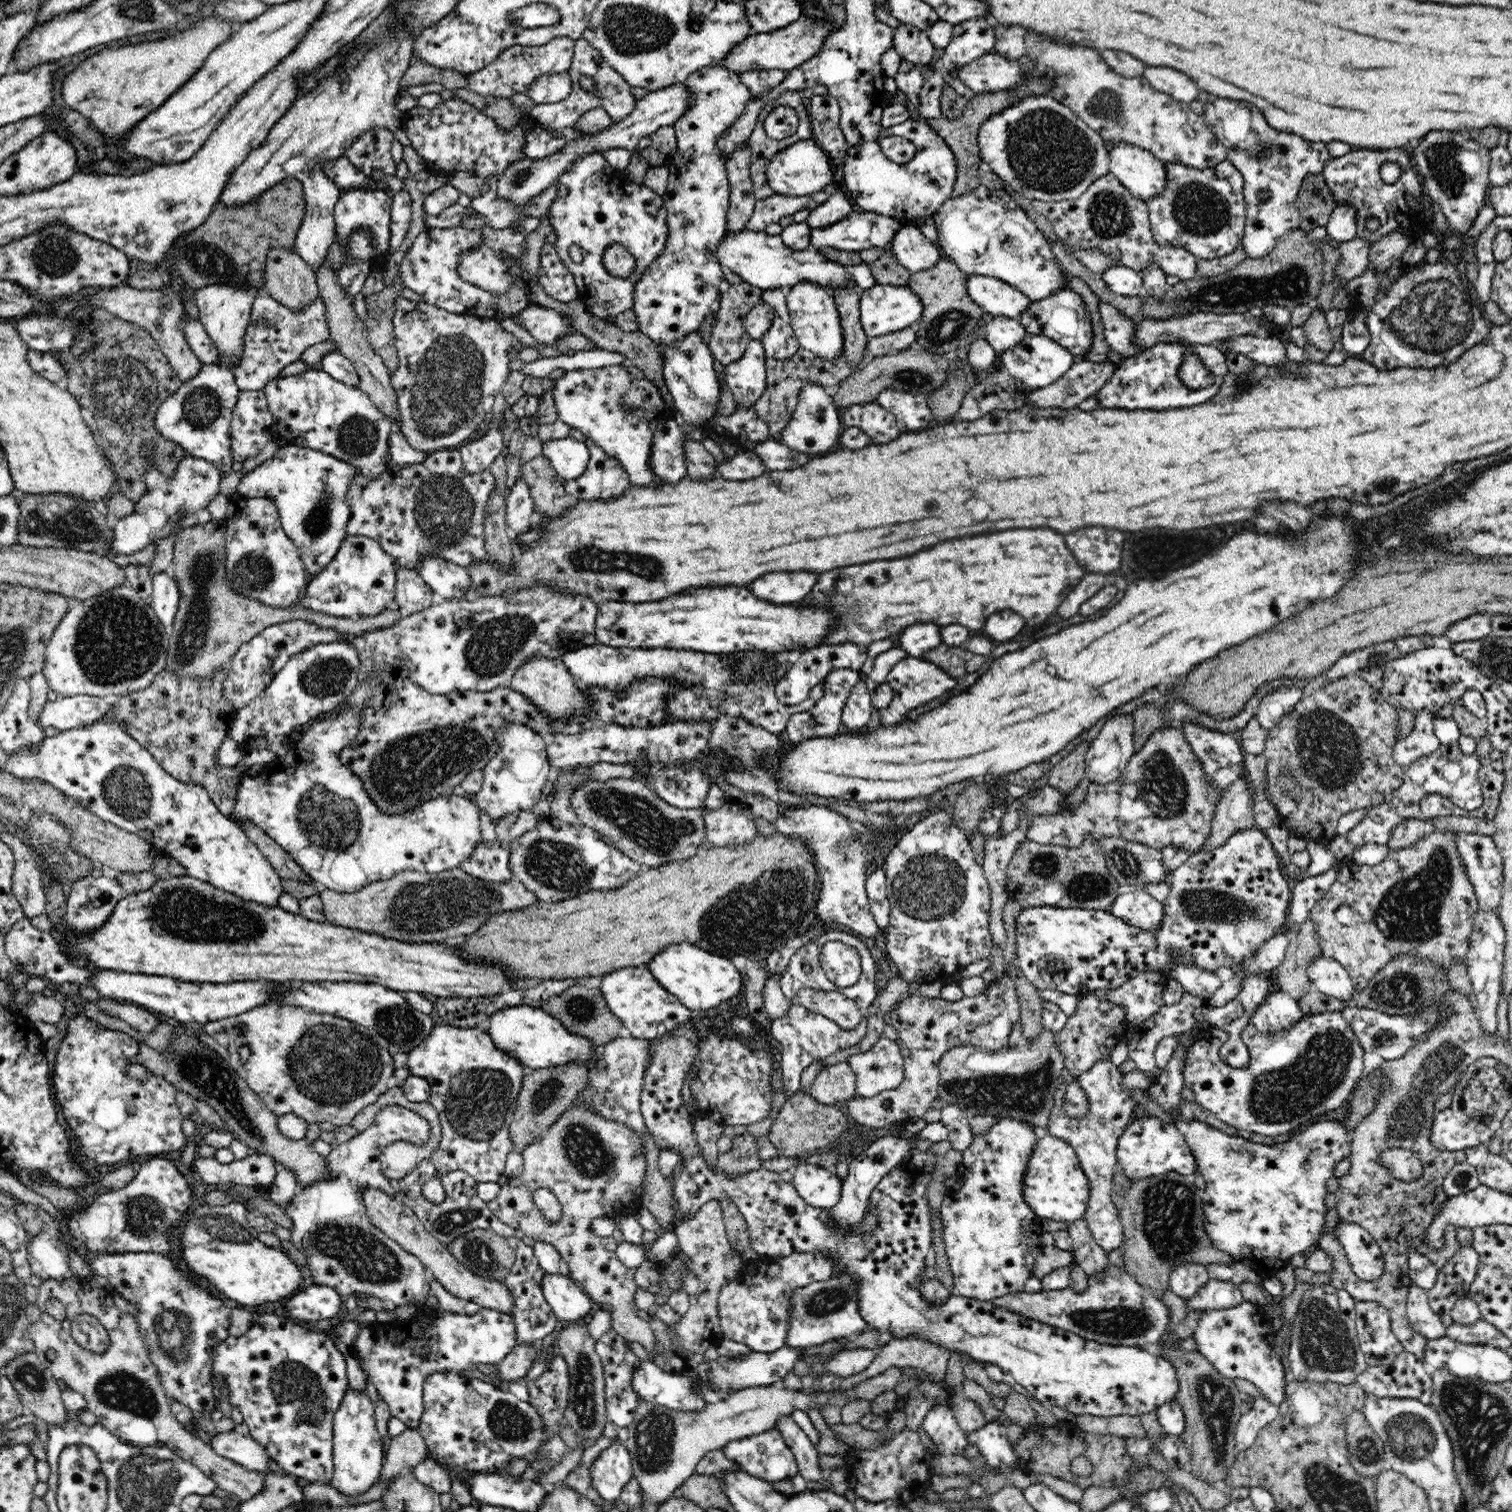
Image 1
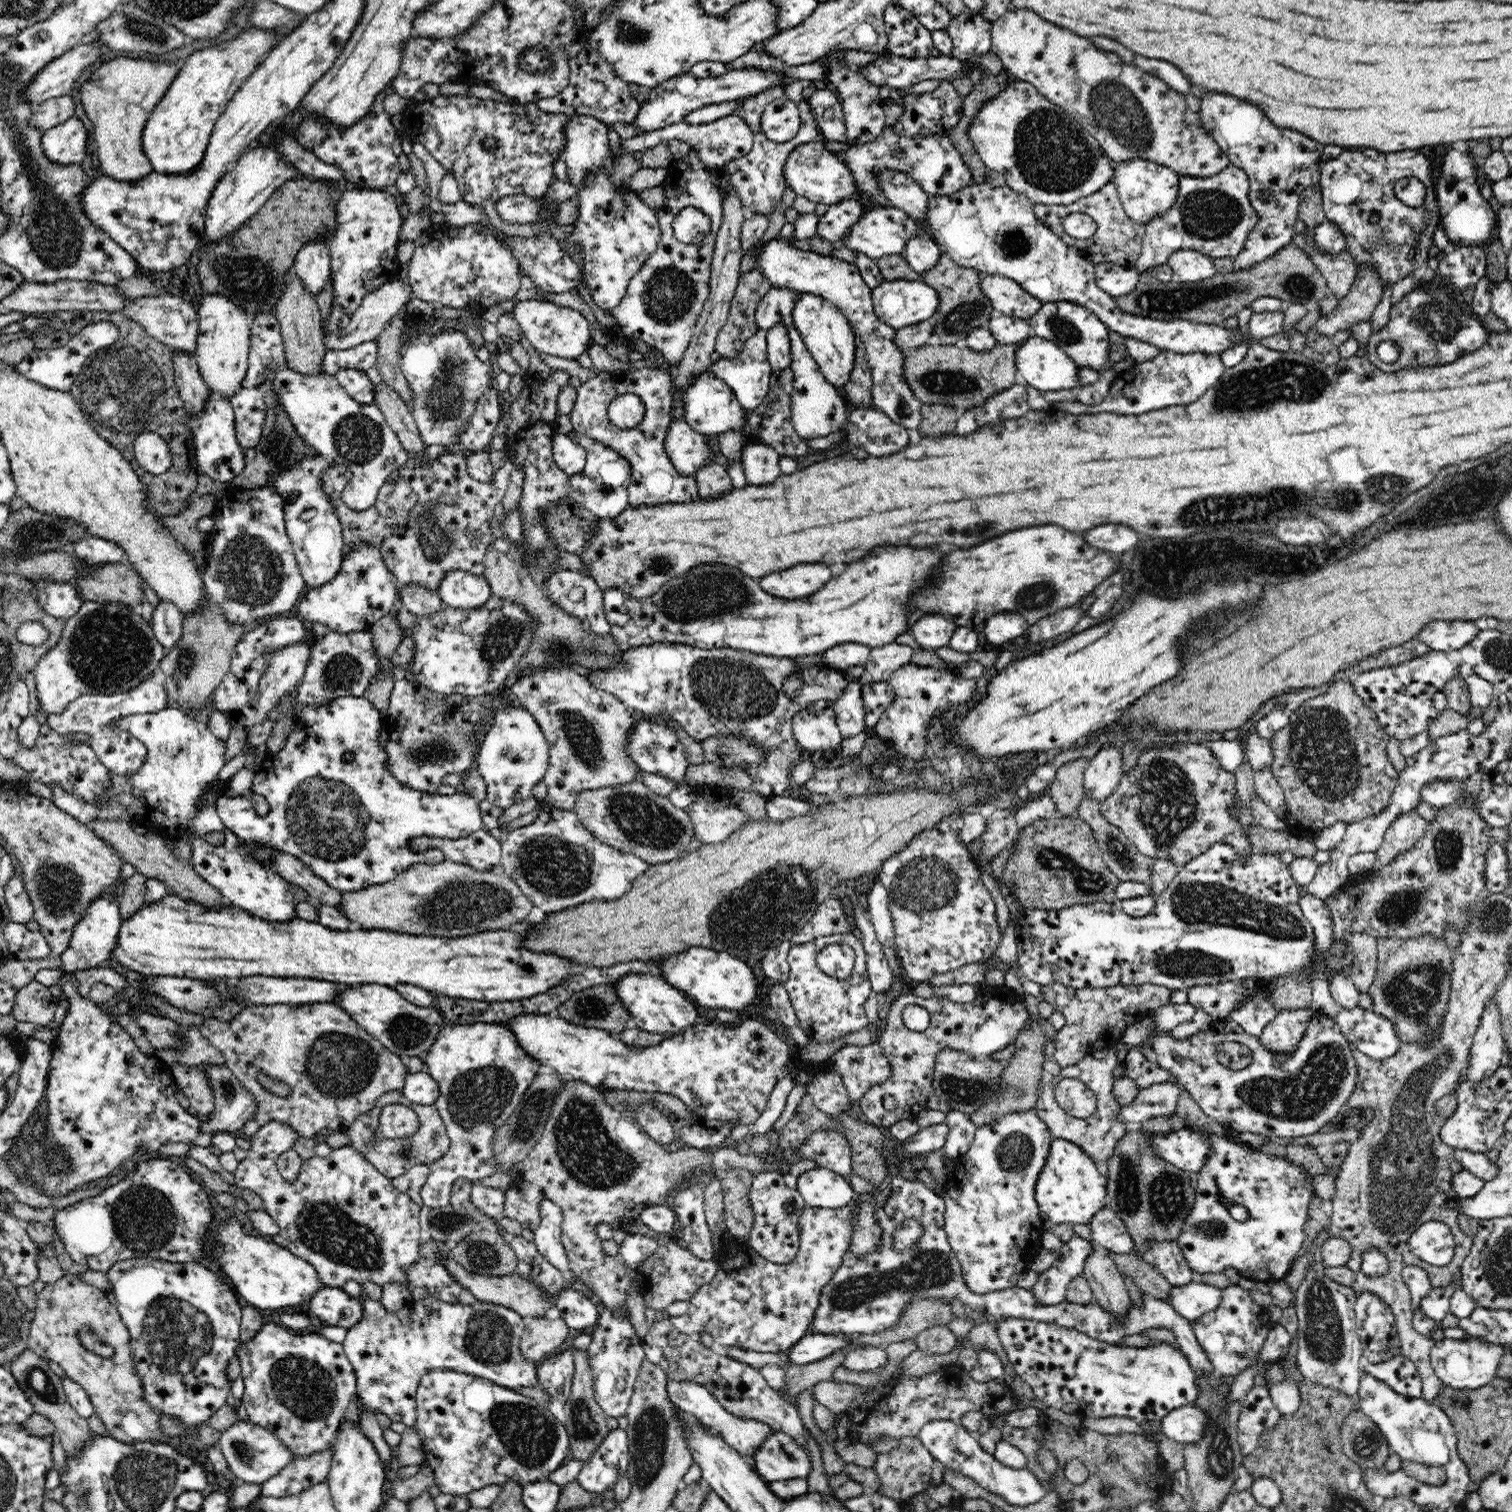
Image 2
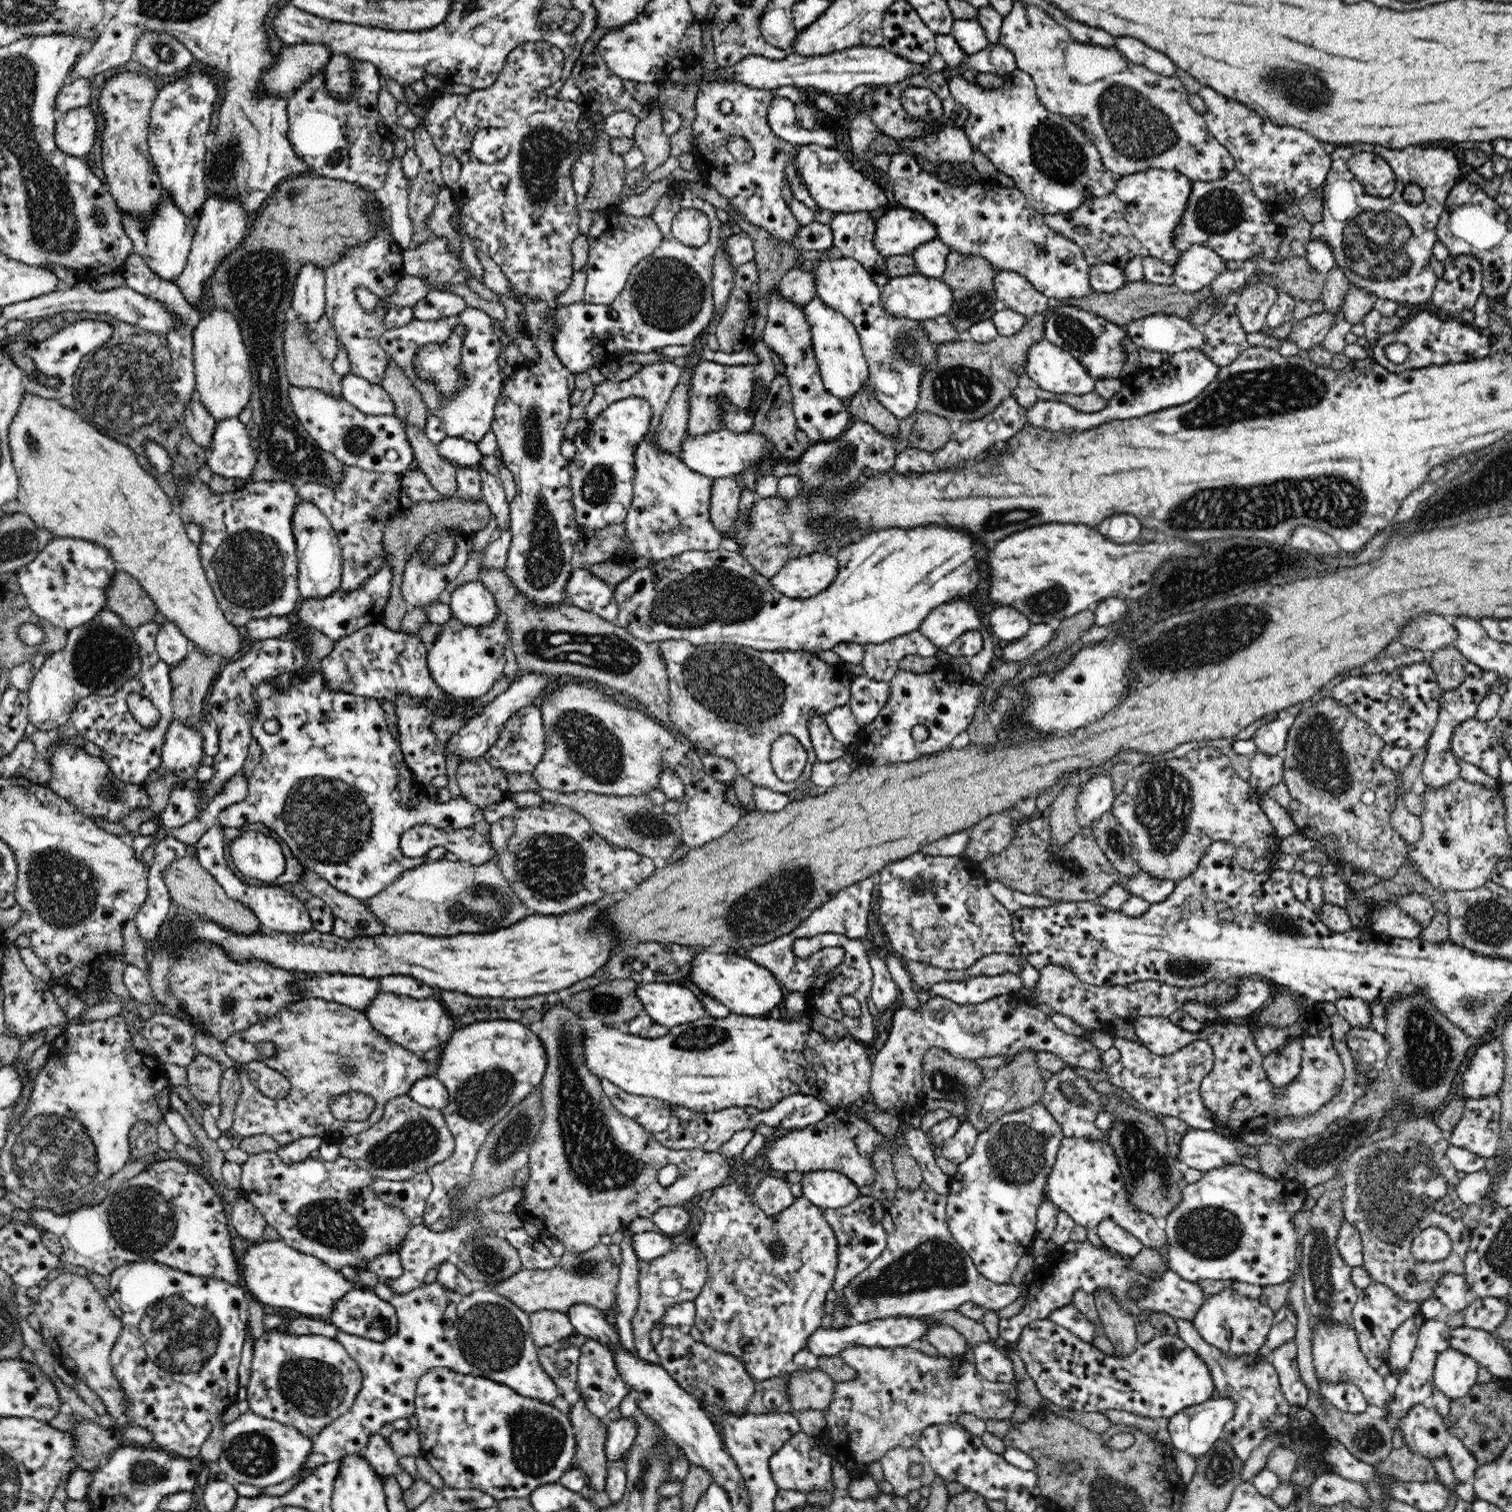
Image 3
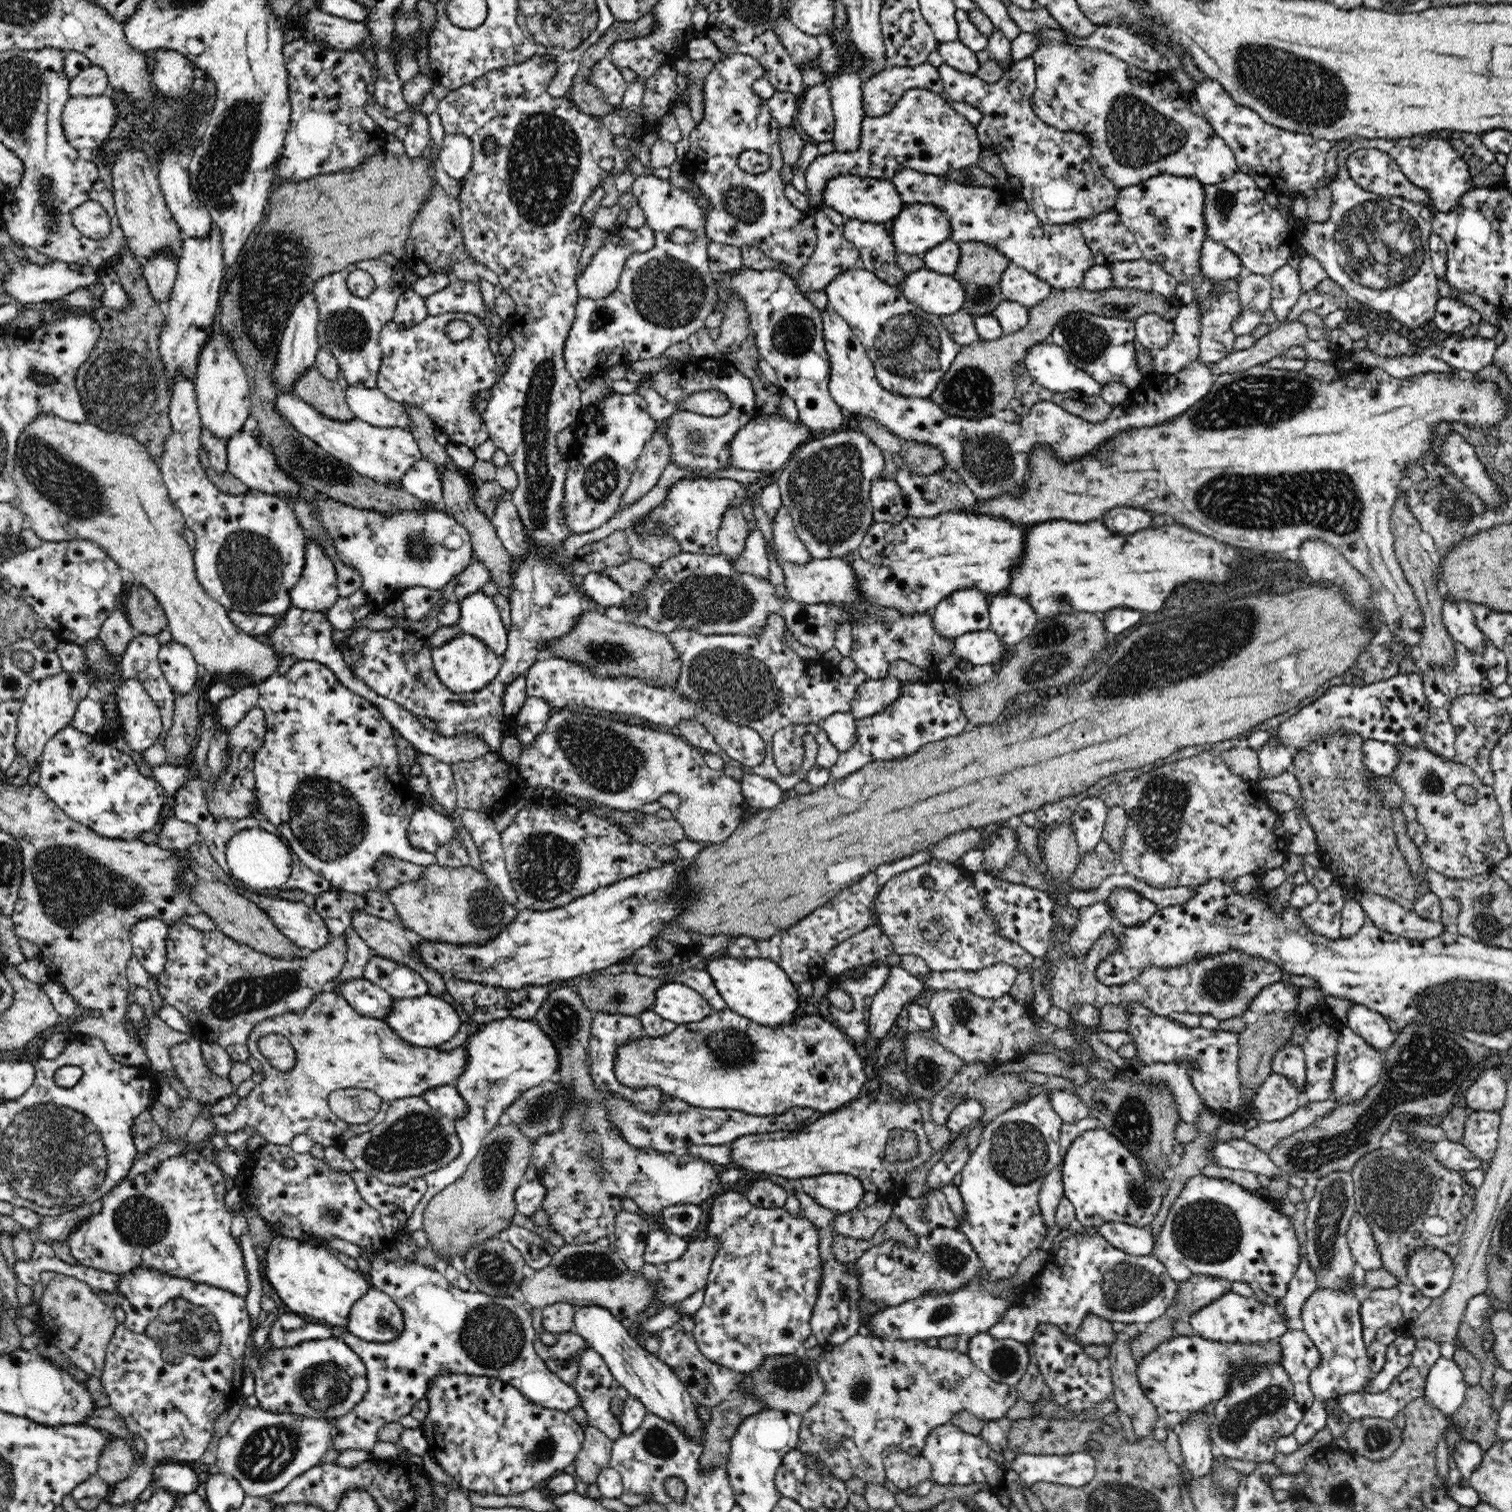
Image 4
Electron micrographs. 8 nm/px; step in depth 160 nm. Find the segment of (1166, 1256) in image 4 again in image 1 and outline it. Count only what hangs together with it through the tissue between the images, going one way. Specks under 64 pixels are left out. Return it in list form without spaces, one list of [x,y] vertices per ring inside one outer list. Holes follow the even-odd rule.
[[[1178,1120],[1174,1122],[1178,1130],[1184,1135],[1186,1142],[1188,1143],[1189,1149],[1195,1158],[1197,1166],[1197,1173],[1202,1174],[1205,1180],[1205,1189],[1200,1192],[1202,1197],[1202,1211],[1204,1211],[1204,1229],[1210,1237],[1210,1241],[1214,1243],[1216,1248],[1230,1254],[1234,1258],[1235,1262],[1242,1263],[1247,1267],[1250,1267],[1253,1271],[1256,1271],[1260,1276],[1267,1277],[1276,1274],[1280,1268],[1284,1268],[1289,1264],[1290,1258],[1294,1254],[1300,1252],[1310,1252],[1317,1248],[1318,1241],[1323,1237],[1324,1224],[1326,1224],[1326,1204],[1324,1203],[1324,1196],[1327,1193],[1327,1182],[1334,1176],[1334,1166],[1351,1156],[1350,1142],[1348,1130],[1346,1129],[1345,1123],[1340,1123],[1335,1120],[1324,1120],[1312,1123],[1304,1130],[1300,1130],[1298,1134],[1291,1133],[1291,1137],[1286,1142],[1273,1143],[1272,1145],[1264,1145],[1260,1143],[1254,1143],[1250,1138],[1245,1139],[1240,1135],[1228,1135],[1207,1123],[1194,1121],[1194,1120]]]

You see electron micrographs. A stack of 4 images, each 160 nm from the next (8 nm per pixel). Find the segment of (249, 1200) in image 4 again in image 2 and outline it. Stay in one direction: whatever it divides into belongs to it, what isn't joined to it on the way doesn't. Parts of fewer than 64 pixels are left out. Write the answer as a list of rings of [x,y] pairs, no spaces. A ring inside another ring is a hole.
[[[271,1120],[267,1122],[264,1126],[259,1128],[259,1131],[256,1132],[254,1136],[251,1137],[251,1145],[248,1150],[248,1154],[244,1160],[239,1161],[237,1169],[234,1172],[235,1176],[235,1184],[240,1188],[250,1189],[254,1191],[254,1193],[258,1194],[262,1201],[264,1201],[264,1210],[278,1223],[278,1227],[280,1227],[280,1234],[282,1238],[286,1240],[286,1248],[298,1256],[298,1258],[303,1258],[307,1260],[317,1272],[317,1277],[320,1279],[320,1282],[326,1287],[338,1287],[342,1289],[344,1286],[344,1282],[348,1282],[348,1280],[354,1280],[358,1284],[363,1284],[368,1280],[368,1282],[374,1282],[374,1284],[378,1284],[378,1286],[384,1286],[384,1284],[388,1283],[398,1283],[406,1284],[410,1283],[410,1287],[414,1288],[412,1282],[408,1282],[408,1277],[406,1277],[406,1268],[410,1268],[410,1266],[419,1265],[421,1263],[420,1259],[420,1207],[418,1204],[412,1201],[408,1195],[401,1193],[400,1190],[396,1189],[394,1185],[392,1185],[391,1178],[384,1176],[368,1159],[362,1157],[360,1155],[360,1151],[356,1151],[354,1147],[350,1147],[350,1145],[336,1147],[332,1149],[332,1152],[327,1157],[311,1157],[308,1160],[305,1160],[302,1164],[302,1168],[300,1168],[300,1174],[298,1174],[298,1178],[294,1180],[294,1182],[290,1182],[289,1180],[284,1180],[282,1175],[278,1172],[277,1160],[283,1152],[292,1149],[294,1146],[294,1142],[299,1138],[296,1131],[292,1129],[292,1127],[288,1127],[288,1124],[282,1123],[280,1121]]]

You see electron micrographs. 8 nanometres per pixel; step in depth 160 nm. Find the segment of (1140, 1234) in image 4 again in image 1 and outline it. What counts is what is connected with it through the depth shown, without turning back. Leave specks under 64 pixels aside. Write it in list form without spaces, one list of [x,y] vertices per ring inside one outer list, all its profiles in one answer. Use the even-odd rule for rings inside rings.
[[[1102,1060],[1102,1062],[1098,1062],[1092,1066],[1090,1070],[1083,1072],[1078,1077],[1078,1081],[1083,1088],[1084,1094],[1086,1094],[1086,1099],[1088,1099],[1088,1105],[1090,1105],[1090,1107],[1089,1111],[1082,1118],[1077,1119],[1068,1117],[1064,1110],[1061,1110],[1062,1102],[1064,1102],[1064,1098],[1061,1094],[1064,1092],[1065,1088],[1064,1081],[1061,1079],[1058,1088],[1056,1088],[1058,1098],[1055,1098],[1055,1106],[1052,1108],[1052,1112],[1050,1112],[1047,1126],[1049,1134],[1065,1140],[1075,1150],[1079,1158],[1082,1170],[1089,1182],[1089,1201],[1084,1217],[1086,1222],[1088,1222],[1087,1227],[1090,1229],[1092,1236],[1105,1252],[1114,1250],[1123,1243],[1123,1226],[1119,1219],[1118,1209],[1111,1199],[1111,1192],[1113,1189],[1112,1178],[1119,1164],[1117,1157],[1118,1139],[1134,1118],[1133,1111],[1137,1106],[1137,1103],[1132,1099],[1132,1096],[1130,1096],[1129,1091],[1122,1090],[1120,1082],[1122,1082],[1123,1075],[1124,1074],[1120,1073],[1119,1067],[1109,1060]]]

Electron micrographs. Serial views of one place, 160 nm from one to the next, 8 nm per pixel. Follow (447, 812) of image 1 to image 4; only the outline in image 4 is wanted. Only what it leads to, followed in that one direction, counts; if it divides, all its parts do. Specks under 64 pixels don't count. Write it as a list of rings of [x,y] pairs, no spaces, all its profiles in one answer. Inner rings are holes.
[[[297,660],[290,669],[280,675],[279,673],[269,676],[265,681],[256,683],[255,685],[247,685],[244,688],[234,692],[228,698],[222,698],[220,704],[213,708],[207,700],[206,714],[218,715],[218,723],[224,725],[226,729],[234,728],[245,716],[248,710],[252,708],[260,708],[265,712],[265,737],[260,748],[253,754],[253,775],[256,785],[257,801],[255,802],[256,817],[266,817],[269,822],[278,829],[282,837],[288,840],[290,850],[298,859],[310,870],[322,876],[332,888],[337,891],[345,891],[348,893],[364,895],[371,891],[377,891],[379,886],[379,874],[376,873],[377,863],[382,856],[391,856],[411,864],[428,867],[437,862],[434,853],[426,853],[416,849],[410,845],[408,841],[408,828],[411,817],[415,814],[414,810],[422,806],[422,797],[416,804],[408,804],[404,802],[405,796],[412,791],[409,786],[409,778],[404,776],[400,771],[400,763],[398,763],[397,742],[394,736],[393,726],[388,719],[382,715],[378,707],[372,706],[368,699],[354,694],[342,686],[338,678],[332,670],[326,665],[312,660]]]

